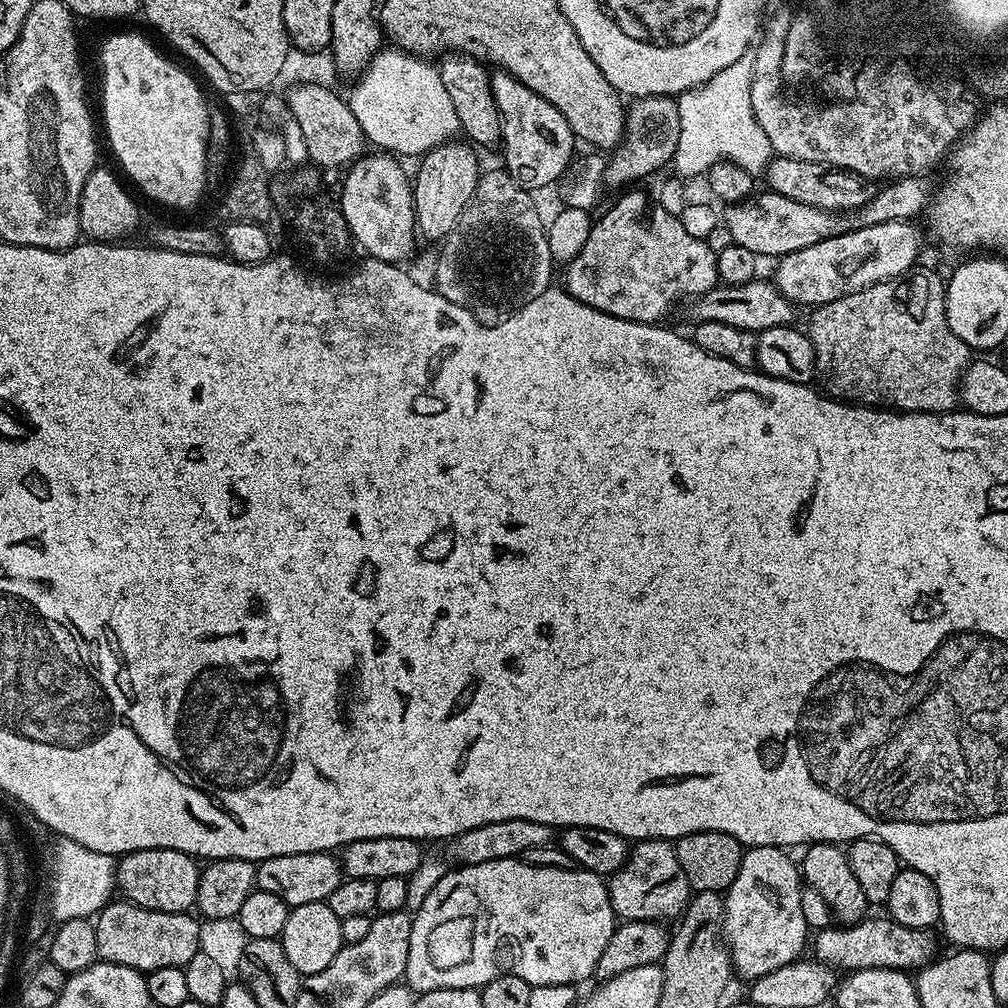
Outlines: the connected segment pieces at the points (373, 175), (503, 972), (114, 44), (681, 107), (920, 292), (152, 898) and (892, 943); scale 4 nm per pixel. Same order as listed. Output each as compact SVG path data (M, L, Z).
M376 154L380 156L368 156L355 161L347 169L348 177L344 180L344 189L340 192L338 207L340 213L346 218L348 229L352 232L352 239L357 245L368 251L367 255L373 260L384 260L387 264L404 262L408 255L416 248L418 233L416 230L416 207L412 201L413 181L404 173L404 168L399 159L392 154Z
M502 857L501 860L478 862L476 865L465 864L456 866L440 877L437 885L427 894L420 909L412 916L412 929L410 930L410 954L406 957L406 970L403 983L411 988L413 993L419 994L430 990L442 990L443 988L475 988L477 990L490 983L499 976L513 976L522 978L522 982L538 986L558 986L570 984L580 986L583 980L592 980L596 975L598 958L602 958L602 950L610 942L618 927L618 917L610 906L610 894L605 877L595 876L592 872L585 872L579 867L574 870L558 870L557 868L539 868L538 866L526 866L526 862Z
M120 32L101 46L100 68L104 71L104 128L117 162L124 167L123 175L168 208L194 207L204 192L204 175L210 171L210 104L192 81L193 73L171 64L146 37L132 32Z
M745 54L738 62L718 70L714 78L702 82L697 88L683 92L676 100L681 134L673 154L671 167L677 177L703 176L720 160L729 160L742 170L763 173L772 161L773 151L766 130L758 124L750 104L751 72L754 55Z
M917 267L915 270L895 279L883 280L869 288L858 290L854 294L846 294L846 298L838 298L829 304L819 305L812 316L812 321L806 326L806 333L813 344L813 352L816 355L815 375L820 378L823 391L827 395L851 402L856 406L871 406L881 410L899 410L902 412L951 412L957 407L960 394L960 380L964 377L970 363L970 349L954 330L950 330L950 322L946 318L946 298L944 297L945 281L940 280L936 272L928 268Z
M147 848L119 857L116 886L123 899L143 908L163 912L188 912L196 902L200 869L197 857L188 856L182 850Z
M865 918L851 926L829 926L826 928L821 928L811 937L810 940L810 952L812 948L811 955L815 957L817 961L825 964L835 970L841 970L845 973L857 972L858 970L870 970L871 968L899 968L901 970L919 970L924 965L930 964L937 959L938 952L936 952L936 940L932 937L933 933L926 928L911 928L910 926L902 926L898 922L894 922L891 918L883 918L884 920L871 920L871 918Z

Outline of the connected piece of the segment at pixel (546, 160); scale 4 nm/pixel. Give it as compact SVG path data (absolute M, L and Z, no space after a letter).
M499 70L491 73L494 102L502 122L500 144L504 148L503 167L524 188L548 188L568 168L572 160L572 151L578 147L578 141L572 135L570 126L546 98L534 94L530 86L518 82L508 72Z

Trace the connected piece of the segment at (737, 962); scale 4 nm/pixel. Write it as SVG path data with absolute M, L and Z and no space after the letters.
M758 846L747 849L741 858L737 877L724 896L724 943L730 949L732 967L737 977L745 976L751 982L779 967L801 959L810 940L810 929L802 914L802 872L791 860L789 853L774 846Z

